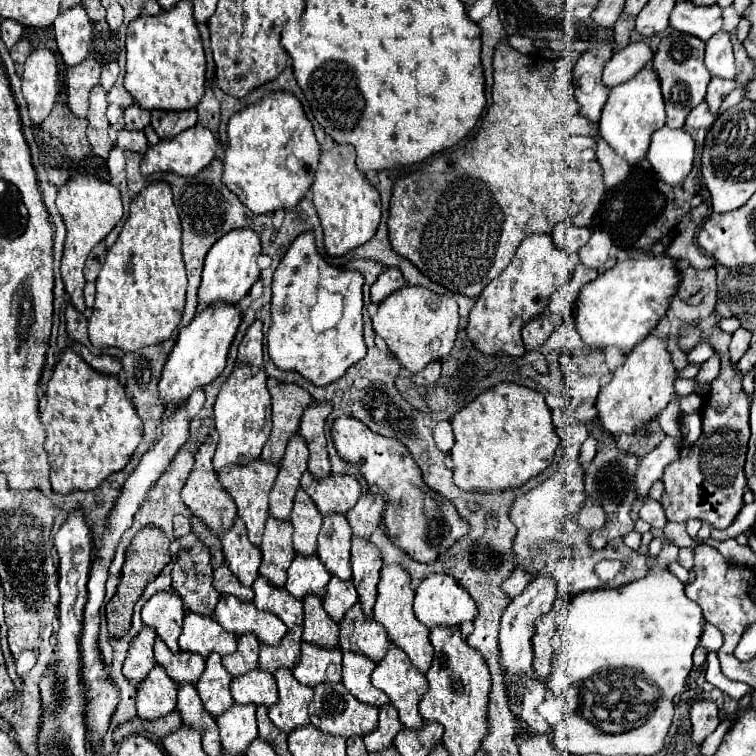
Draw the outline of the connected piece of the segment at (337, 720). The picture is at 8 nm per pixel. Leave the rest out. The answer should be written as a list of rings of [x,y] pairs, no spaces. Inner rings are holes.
[[[342,682],[338,684],[318,684],[314,688],[314,698],[310,702],[310,722],[324,734],[332,734],[332,736],[342,736],[342,738],[350,738],[350,736],[364,736],[372,730],[376,730],[378,726],[378,708],[368,706],[368,704],[360,704],[346,688]]]

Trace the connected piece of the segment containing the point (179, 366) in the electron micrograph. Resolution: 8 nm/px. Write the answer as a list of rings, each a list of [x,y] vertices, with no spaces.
[[[212,304],[200,310],[194,316],[194,320],[180,330],[176,346],[164,366],[162,380],[160,380],[160,398],[166,410],[172,410],[174,406],[188,400],[194,388],[204,388],[206,384],[214,382],[220,376],[220,372],[226,366],[228,348],[240,326],[240,320],[242,320],[242,312],[238,304]]]

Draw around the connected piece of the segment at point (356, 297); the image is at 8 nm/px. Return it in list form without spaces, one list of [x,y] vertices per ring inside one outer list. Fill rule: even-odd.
[[[312,232],[300,234],[274,272],[270,310],[272,324],[268,330],[268,356],[274,366],[280,370],[296,370],[312,384],[326,386],[342,378],[350,366],[360,362],[366,354],[362,336],[362,284],[364,276],[360,272],[340,270],[324,262],[324,258],[316,252]],[[318,288],[344,296],[344,314],[340,322],[324,332],[314,332],[308,320],[308,312],[312,304],[316,304]]]

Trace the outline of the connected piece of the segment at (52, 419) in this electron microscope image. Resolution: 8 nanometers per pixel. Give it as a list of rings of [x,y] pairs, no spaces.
[[[68,350],[54,368],[54,374],[48,382],[46,408],[42,410],[42,424],[46,430],[44,450],[50,462],[50,482],[52,490],[58,494],[98,488],[110,474],[124,470],[142,440],[142,420],[126,398],[126,392],[118,384],[118,378],[98,374],[74,350]]]

